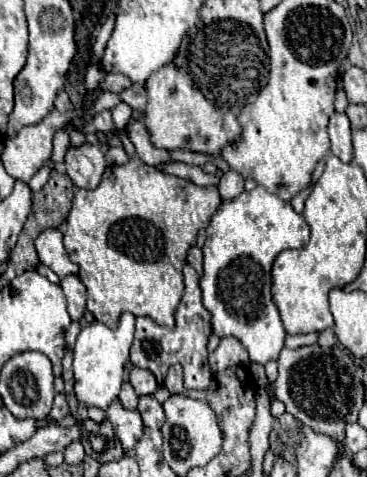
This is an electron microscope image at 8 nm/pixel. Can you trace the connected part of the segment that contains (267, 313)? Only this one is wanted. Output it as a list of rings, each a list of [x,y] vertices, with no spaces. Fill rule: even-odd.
[[[256,186],[254,190],[244,190],[240,196],[232,200],[224,200],[216,214],[212,216],[208,228],[206,228],[206,244],[202,248],[204,252],[204,274],[200,276],[200,290],[204,308],[210,312],[210,324],[212,332],[220,338],[234,336],[242,342],[242,346],[250,354],[250,362],[266,364],[270,360],[276,360],[280,350],[284,348],[286,330],[280,320],[280,312],[272,300],[270,288],[272,288],[272,264],[276,256],[286,248],[300,248],[310,238],[310,228],[306,220],[292,210],[292,206],[286,200],[280,200],[276,194],[268,192],[264,186]]]

